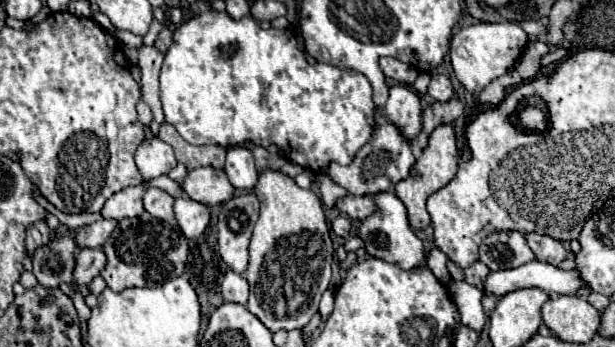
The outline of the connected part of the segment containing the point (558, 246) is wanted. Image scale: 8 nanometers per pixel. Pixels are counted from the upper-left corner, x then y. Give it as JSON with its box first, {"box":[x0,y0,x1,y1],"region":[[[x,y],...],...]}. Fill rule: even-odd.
{"box":[524,233,568,265],"region":[[[524,233],[524,239],[526,239],[528,247],[534,251],[538,261],[558,265],[560,261],[564,261],[568,257],[568,249],[552,237],[546,237],[546,235],[540,235],[540,233]]]}

